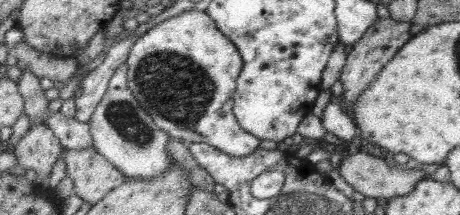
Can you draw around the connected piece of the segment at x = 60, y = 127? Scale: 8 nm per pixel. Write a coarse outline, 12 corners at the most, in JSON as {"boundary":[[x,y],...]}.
{"boundary":[[57,107],[46,126],[66,150],[94,147],[89,123]]}

